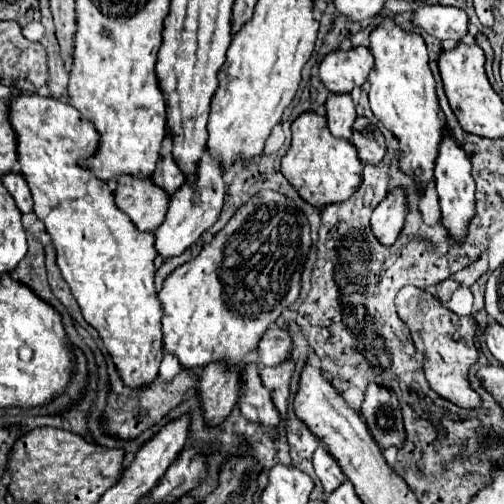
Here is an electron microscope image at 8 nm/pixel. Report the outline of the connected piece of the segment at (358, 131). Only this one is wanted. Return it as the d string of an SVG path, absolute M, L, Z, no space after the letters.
M359 116L353 124L353 136L349 138L359 152L359 160L365 164L379 164L385 158L387 144L381 130L365 116Z

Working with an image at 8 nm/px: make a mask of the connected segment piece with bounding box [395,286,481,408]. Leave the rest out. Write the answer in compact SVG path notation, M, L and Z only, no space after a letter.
M417 286L401 288L395 298L395 304L399 316L411 328L417 352L425 356L423 368L431 388L461 408L479 408L481 398L467 380L469 368L479 360L479 350L475 348L475 336L479 330L477 320L473 316L459 316L451 312L435 296Z

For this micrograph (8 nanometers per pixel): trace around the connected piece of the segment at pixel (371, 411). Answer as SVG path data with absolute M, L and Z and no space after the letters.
M375 382L367 386L363 400L363 416L377 444L381 444L383 448L403 446L405 430L401 420L401 408L397 396L389 388Z

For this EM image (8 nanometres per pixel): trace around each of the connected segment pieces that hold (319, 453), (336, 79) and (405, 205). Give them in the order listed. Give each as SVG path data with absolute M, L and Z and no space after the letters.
M319 446L315 450L315 454L313 454L313 466L315 466L315 474L323 482L325 494L333 492L345 480L345 474L343 474L341 466L337 464L337 460L329 454L329 450L325 446Z
M353 46L351 50L333 50L319 64L319 78L329 92L345 94L355 86L367 82L367 74L373 68L373 56L365 46Z
M405 188L389 190L385 200L381 200L377 210L373 210L371 216L373 234L377 234L377 238L381 238L385 246L391 246L403 230L407 212L409 212L409 200Z

